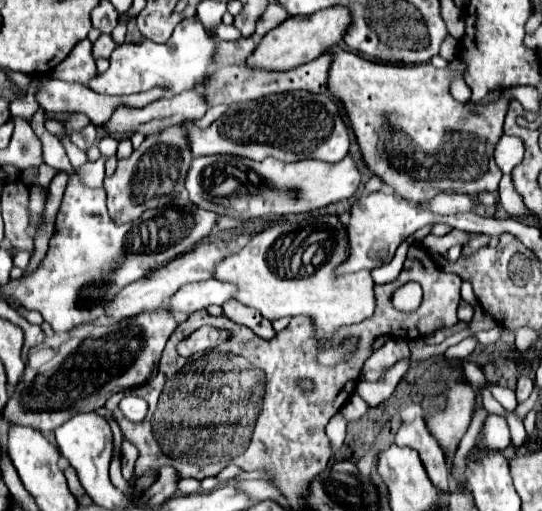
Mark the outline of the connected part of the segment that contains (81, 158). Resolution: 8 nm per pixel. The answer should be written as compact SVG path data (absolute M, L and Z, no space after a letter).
M63 137L63 139L61 139L61 143L65 145L65 151L67 151L67 155L69 155L69 159L71 159L71 165L73 165L73 167L83 167L85 163L89 163L87 153L85 153L85 151L81 151L79 147L75 147L67 137Z

